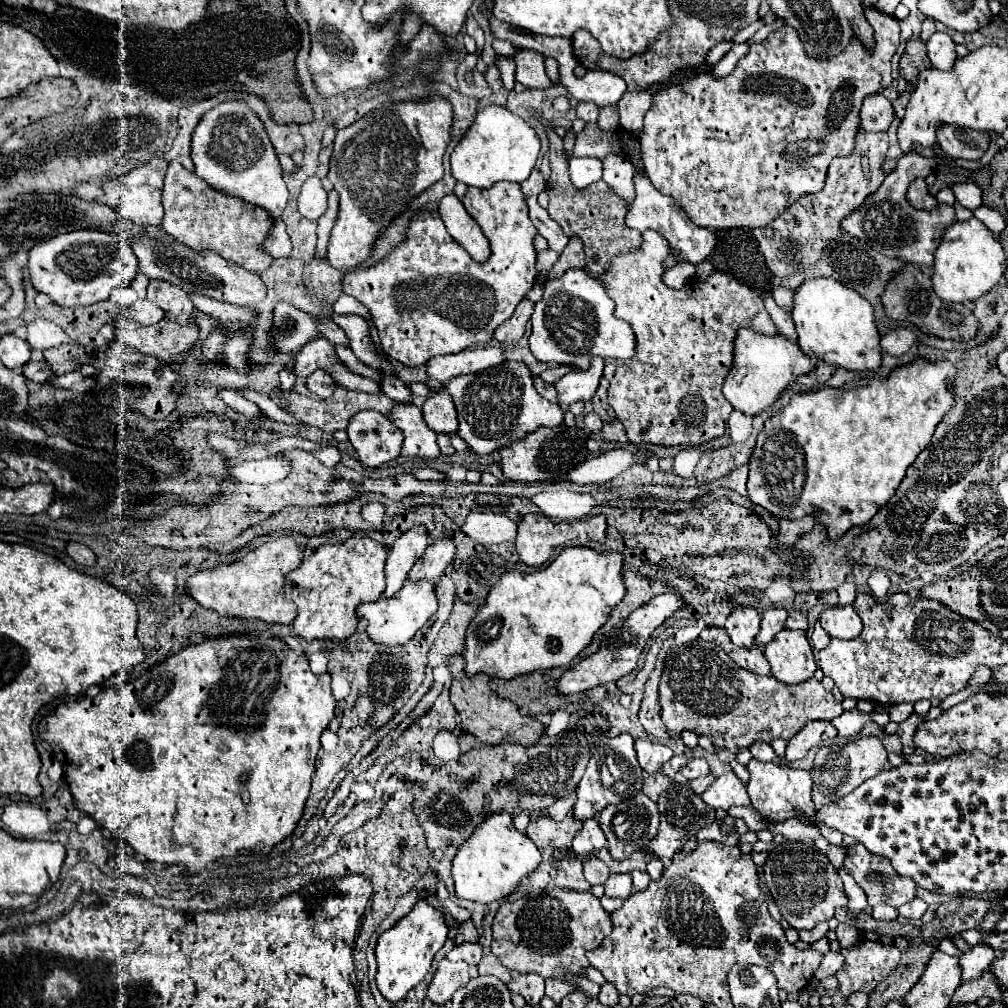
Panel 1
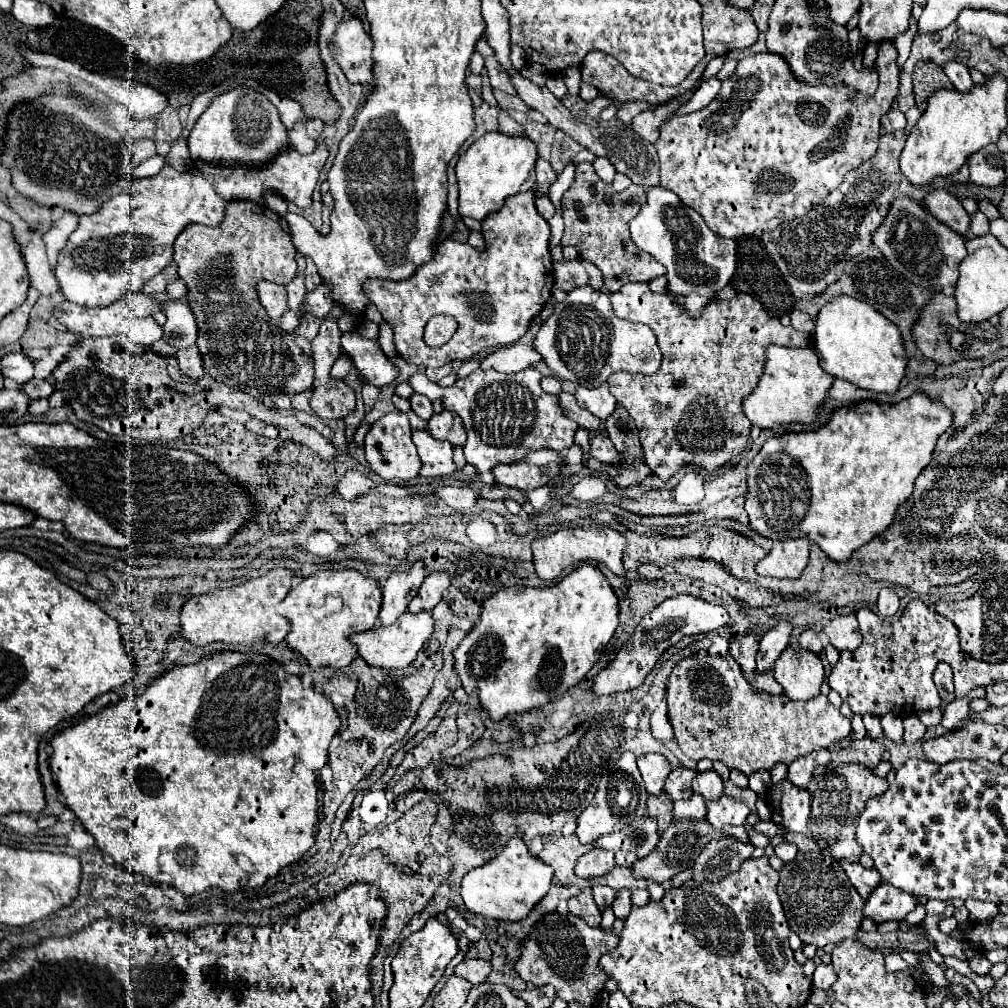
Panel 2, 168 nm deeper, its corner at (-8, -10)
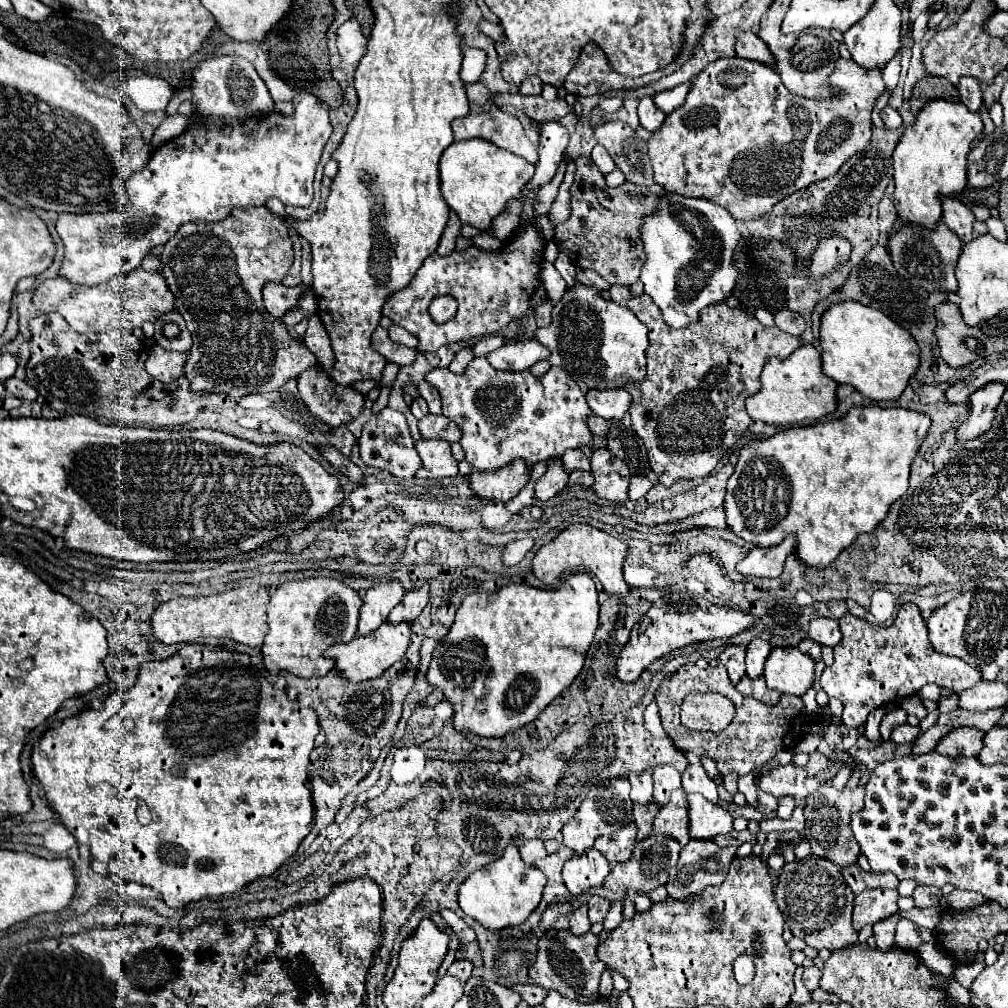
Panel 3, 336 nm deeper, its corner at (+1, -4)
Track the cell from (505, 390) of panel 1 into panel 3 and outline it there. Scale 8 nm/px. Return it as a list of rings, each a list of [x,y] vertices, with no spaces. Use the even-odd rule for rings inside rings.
[[[474,358],[466,374],[458,376],[452,374],[448,368],[434,368],[426,380],[440,390],[442,396],[442,414],[456,422],[456,426],[462,430],[460,446],[466,452],[466,460],[476,470],[498,470],[504,464],[510,464],[512,460],[524,460],[530,468],[538,460],[550,460],[560,458],[564,450],[568,448],[582,448],[582,446],[594,446],[594,436],[586,424],[594,412],[586,404],[586,394],[582,388],[572,380],[572,376],[564,368],[550,368],[544,376],[532,376],[530,370],[524,372],[502,372],[494,370],[488,360]]]

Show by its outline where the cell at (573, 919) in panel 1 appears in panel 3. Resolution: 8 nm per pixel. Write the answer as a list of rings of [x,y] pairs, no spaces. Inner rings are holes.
[[[560,930],[560,936],[544,936],[538,942],[538,954],[536,962],[528,968],[528,980],[542,986],[542,988],[552,988],[560,992],[562,996],[576,1000],[576,1002],[596,1002],[600,1000],[598,984],[600,984],[600,974],[606,968],[596,956],[596,946],[598,946],[598,936],[596,934],[584,934],[584,936],[574,936],[568,930]]]

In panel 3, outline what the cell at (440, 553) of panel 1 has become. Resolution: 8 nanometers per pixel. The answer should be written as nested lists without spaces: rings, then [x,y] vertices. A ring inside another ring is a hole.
[[[424,584],[420,590],[404,594],[404,600],[390,612],[388,622],[400,624],[400,622],[412,622],[420,616],[424,606],[428,604],[428,586]]]

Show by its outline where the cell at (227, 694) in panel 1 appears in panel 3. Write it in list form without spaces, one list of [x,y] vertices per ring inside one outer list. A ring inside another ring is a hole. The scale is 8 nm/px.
[[[188,644],[166,660],[142,664],[136,684],[126,692],[112,694],[100,710],[84,710],[78,716],[66,718],[58,728],[44,732],[40,742],[32,750],[32,770],[34,776],[40,780],[42,792],[52,810],[60,814],[62,824],[74,834],[78,844],[90,846],[90,856],[104,862],[108,866],[108,874],[116,874],[122,882],[138,882],[160,892],[164,902],[170,908],[178,910],[206,896],[234,894],[246,884],[254,882],[254,878],[268,876],[270,870],[276,870],[276,864],[282,864],[296,852],[296,848],[312,828],[314,804],[306,770],[318,732],[320,726],[316,712],[312,708],[300,708],[298,702],[290,702],[286,692],[274,692],[272,684],[250,664],[250,658],[246,654],[228,652],[224,648],[212,650],[210,646]],[[140,802],[144,802],[150,810],[152,820],[148,824],[140,824],[136,816]]]

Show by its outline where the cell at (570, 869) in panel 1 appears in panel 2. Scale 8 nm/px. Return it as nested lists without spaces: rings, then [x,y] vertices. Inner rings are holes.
[[[585,888],[581,890],[577,896],[569,898],[569,910],[577,916],[581,916],[583,920],[587,920],[589,926],[599,926],[599,908],[595,906],[595,900],[593,900],[593,894],[591,894],[591,888]]]

